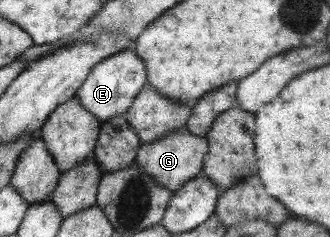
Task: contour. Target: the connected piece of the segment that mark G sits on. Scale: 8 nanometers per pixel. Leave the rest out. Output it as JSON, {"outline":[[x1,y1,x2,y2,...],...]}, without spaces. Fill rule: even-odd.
{"outline":[[185,128,172,134,160,136,152,142,140,144,134,158,135,165,145,172,160,188,177,191,185,182,192,180,202,170,203,157,208,152,208,143,202,136,194,136]]}

